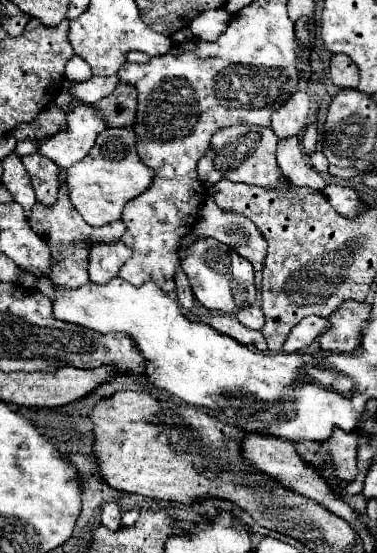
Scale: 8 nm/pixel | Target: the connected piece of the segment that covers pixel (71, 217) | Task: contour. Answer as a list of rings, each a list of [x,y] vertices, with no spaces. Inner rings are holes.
[[[61,170],[61,190],[59,190],[59,202],[47,210],[43,210],[43,206],[35,204],[33,214],[31,214],[31,222],[29,226],[47,242],[47,246],[51,246],[51,282],[55,286],[67,286],[67,288],[77,288],[83,286],[89,281],[88,275],[88,256],[89,242],[111,242],[111,240],[121,240],[121,236],[125,234],[125,224],[121,220],[113,222],[113,224],[105,224],[101,228],[93,228],[87,222],[83,222],[81,214],[75,212],[75,208],[71,206],[71,202],[67,200],[67,188],[65,188],[65,170]]]

